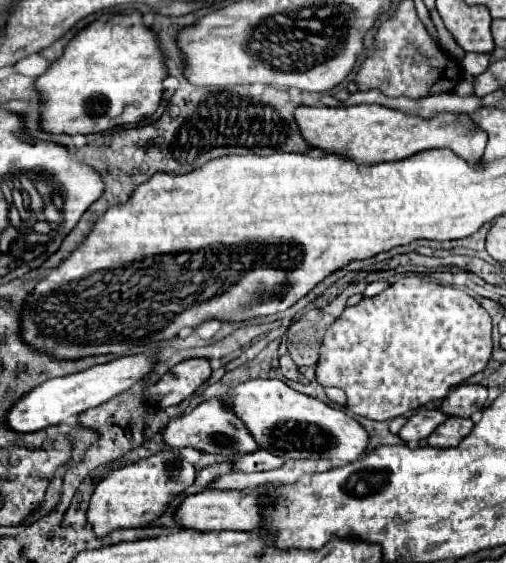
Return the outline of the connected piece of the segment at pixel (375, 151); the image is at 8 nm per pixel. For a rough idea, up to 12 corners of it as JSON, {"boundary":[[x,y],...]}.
{"boundary":[[297,108],[303,138],[359,164],[451,148],[481,158],[467,114]]}

